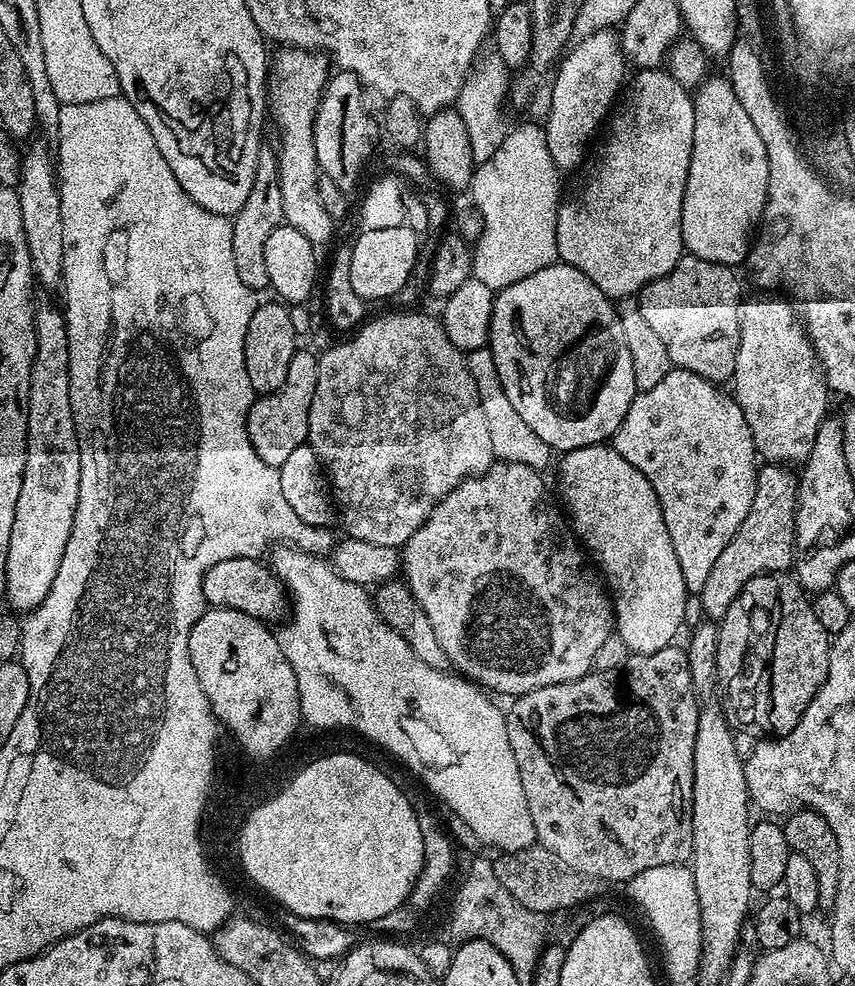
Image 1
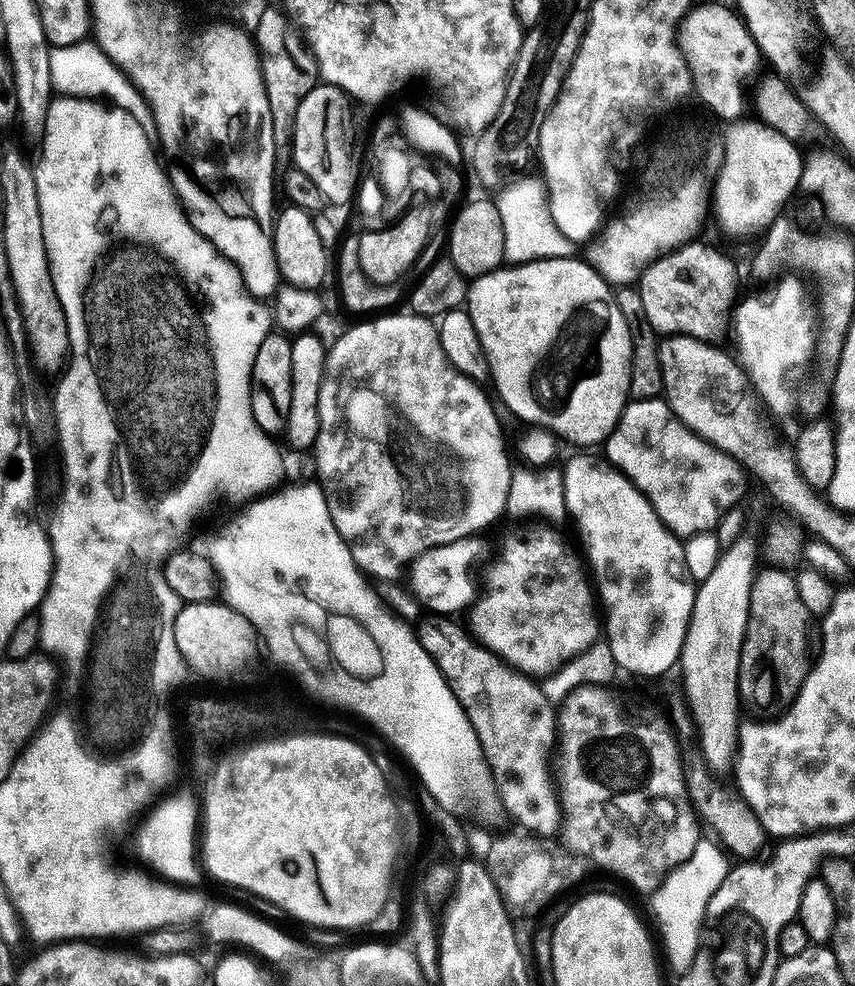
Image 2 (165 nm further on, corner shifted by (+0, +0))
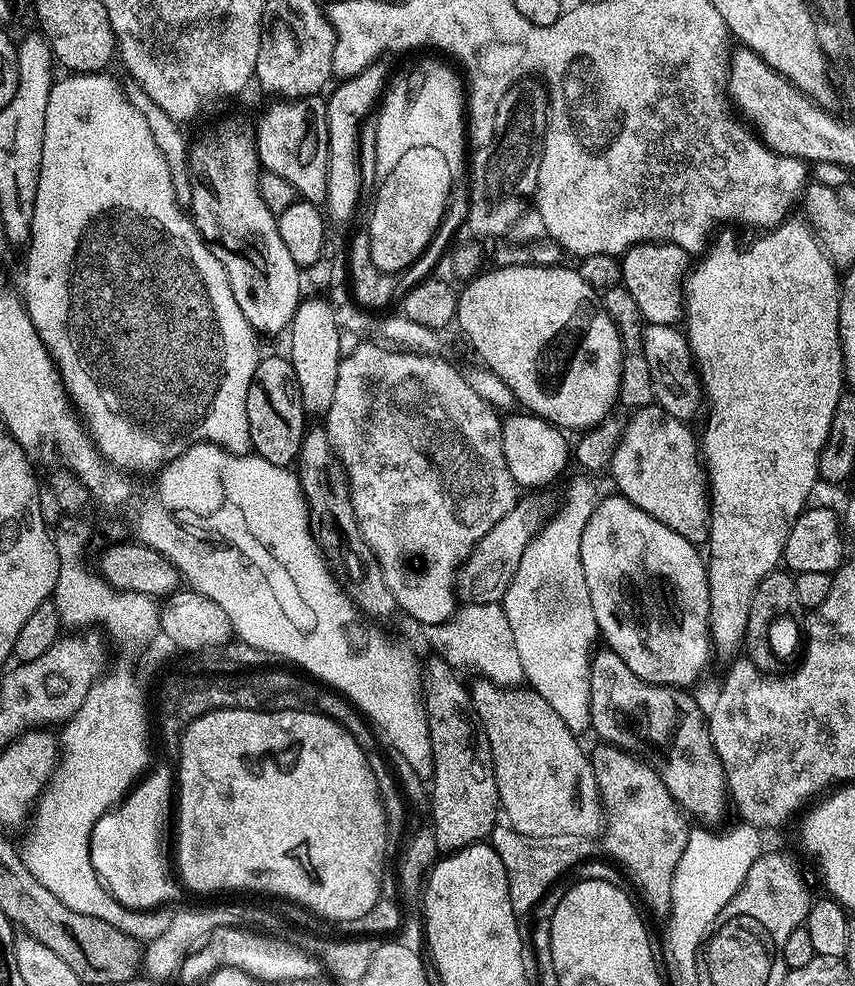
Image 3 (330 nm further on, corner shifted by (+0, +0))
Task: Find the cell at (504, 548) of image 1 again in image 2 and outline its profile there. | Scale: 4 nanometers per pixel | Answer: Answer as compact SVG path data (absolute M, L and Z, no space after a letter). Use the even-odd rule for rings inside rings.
M524 528L521 532L516 532L513 536L508 536L500 544L500 553L496 556L496 561L488 568L488 573L484 576L484 597L480 601L477 599L471 605L472 608L472 628L470 632L481 645L499 657L510 668L515 668L517 672L523 672L533 678L544 678L556 671L561 664L567 664L575 656L585 652L592 644L597 643L599 634L602 632L602 620L596 617L596 608L598 612L598 600L594 595L593 585L590 583L589 573L586 571L586 564L583 559L555 532L552 528Z

